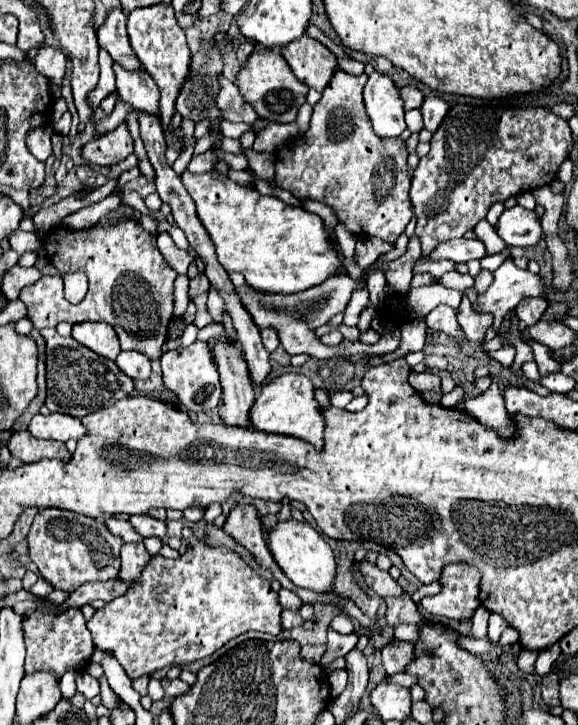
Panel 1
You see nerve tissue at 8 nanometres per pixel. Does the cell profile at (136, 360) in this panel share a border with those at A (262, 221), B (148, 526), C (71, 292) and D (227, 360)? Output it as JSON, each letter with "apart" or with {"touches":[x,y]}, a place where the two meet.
{"A":"apart","B":"apart","C":"apart","D":"apart"}

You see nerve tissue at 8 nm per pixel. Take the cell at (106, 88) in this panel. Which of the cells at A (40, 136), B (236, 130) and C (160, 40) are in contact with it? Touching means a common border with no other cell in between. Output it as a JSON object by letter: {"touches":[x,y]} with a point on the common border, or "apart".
{"A":"apart","B":"apart","C":"apart"}

